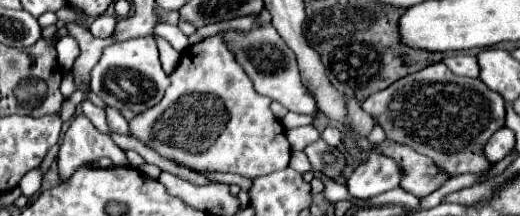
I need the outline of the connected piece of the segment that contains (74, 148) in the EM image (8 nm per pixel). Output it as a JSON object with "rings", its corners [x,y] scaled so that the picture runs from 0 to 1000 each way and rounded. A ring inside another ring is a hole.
{"rings":[[[162,532],[138,551],[135,597],[123,616],[115,708],[112,708],[112,801],[115,847],[131,838],[150,773],[181,727],[227,727],[227,764],[246,764],[238,699],[212,644],[212,625],[192,616]]]}

